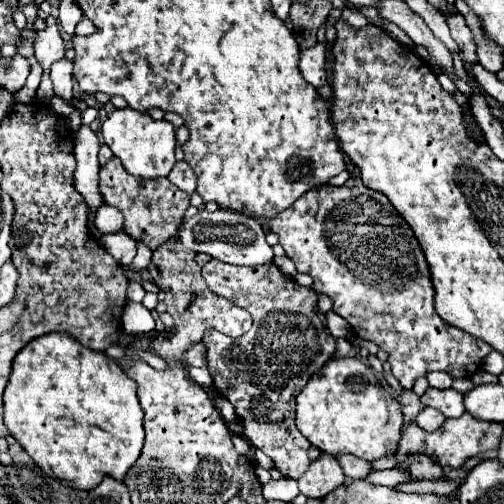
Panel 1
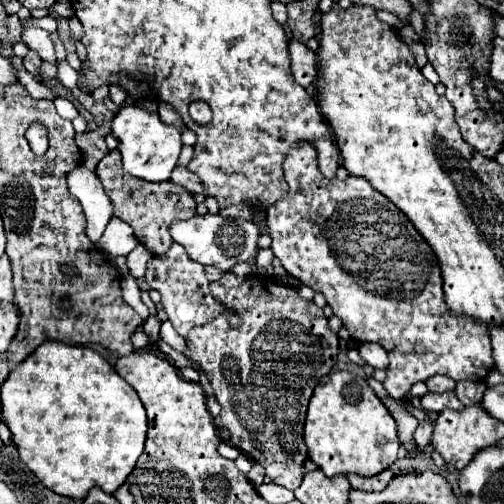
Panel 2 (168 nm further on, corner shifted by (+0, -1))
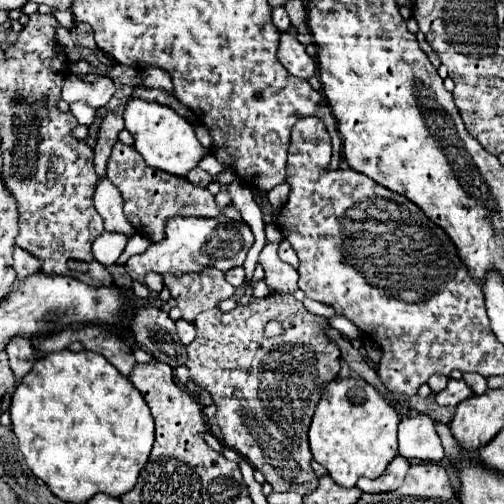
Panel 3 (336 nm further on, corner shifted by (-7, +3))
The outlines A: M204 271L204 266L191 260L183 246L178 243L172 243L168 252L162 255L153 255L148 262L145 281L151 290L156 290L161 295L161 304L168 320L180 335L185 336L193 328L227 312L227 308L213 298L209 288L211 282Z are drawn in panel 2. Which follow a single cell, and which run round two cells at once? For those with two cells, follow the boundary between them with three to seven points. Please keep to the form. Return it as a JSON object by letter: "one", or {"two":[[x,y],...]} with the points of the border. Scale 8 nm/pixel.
{"A":"one"}

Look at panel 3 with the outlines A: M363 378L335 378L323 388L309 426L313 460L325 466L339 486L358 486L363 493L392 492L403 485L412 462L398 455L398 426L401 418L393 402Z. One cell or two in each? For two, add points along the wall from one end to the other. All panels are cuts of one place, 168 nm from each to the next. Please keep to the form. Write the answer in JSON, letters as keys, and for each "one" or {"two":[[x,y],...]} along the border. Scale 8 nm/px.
{"A":{"two":[[397,454],[380,475],[373,478],[362,476],[356,482],[357,484]]}}

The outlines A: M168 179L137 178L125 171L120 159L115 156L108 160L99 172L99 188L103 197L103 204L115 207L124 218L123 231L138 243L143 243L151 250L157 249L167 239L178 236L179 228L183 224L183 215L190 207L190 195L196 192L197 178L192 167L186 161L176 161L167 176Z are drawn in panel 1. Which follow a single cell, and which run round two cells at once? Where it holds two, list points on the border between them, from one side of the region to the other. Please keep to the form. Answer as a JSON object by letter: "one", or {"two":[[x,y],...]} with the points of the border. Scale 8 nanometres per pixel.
{"A":{"two":[[167,179],[178,187],[189,195]]}}

